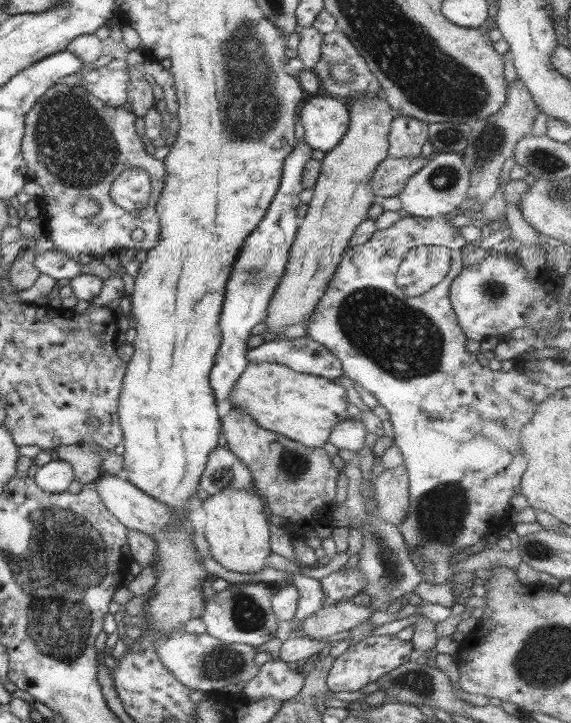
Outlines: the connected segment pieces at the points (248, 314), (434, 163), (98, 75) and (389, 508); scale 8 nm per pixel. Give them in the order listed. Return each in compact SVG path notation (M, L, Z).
M298 143L295 150L286 158L283 167L279 190L264 216L263 222L258 224L256 230L248 235L232 268L225 289L224 305L220 313L220 332L222 342L215 356L213 369L210 371L210 387L214 389L216 404L228 399L230 391L234 389L236 381L248 366L246 352L250 330L264 322L268 316L268 304L275 294L276 288L282 281L288 264L288 254L298 232L297 210L302 205L298 194L305 187L302 185L302 176L305 165L311 160L313 150L305 144Z
M442 152L432 155L429 162L407 181L397 197L402 203L402 210L411 217L445 218L453 215L455 209L466 201L469 189L469 171L463 164L463 158L458 153Z
M112 59L107 65L84 74L79 86L86 88L106 106L118 108L128 100L128 71L130 70L126 59Z
M404 464L374 477L374 494L378 517L400 526L410 509L409 478Z

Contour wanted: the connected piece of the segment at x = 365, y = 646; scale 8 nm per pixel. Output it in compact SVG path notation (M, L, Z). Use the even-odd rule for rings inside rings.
M371 636L356 645L351 645L344 654L333 660L333 668L327 676L327 688L330 692L350 692L377 682L382 675L391 672L409 662L413 652L413 643L399 640L396 636Z

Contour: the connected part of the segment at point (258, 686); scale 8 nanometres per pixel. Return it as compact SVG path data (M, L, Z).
M271 659L260 666L259 674L245 684L240 694L249 701L274 698L282 703L298 695L305 684L307 674L290 670L280 659Z

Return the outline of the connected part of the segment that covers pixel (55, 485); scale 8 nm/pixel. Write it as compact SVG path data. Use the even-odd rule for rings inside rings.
M59 458L38 467L34 480L44 492L51 495L62 494L75 480L74 469L70 462Z

